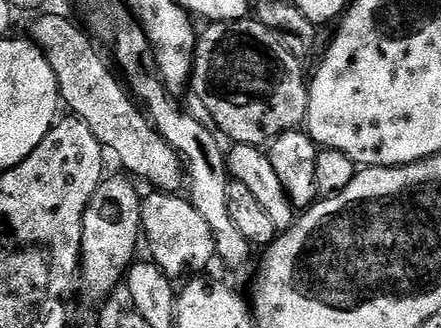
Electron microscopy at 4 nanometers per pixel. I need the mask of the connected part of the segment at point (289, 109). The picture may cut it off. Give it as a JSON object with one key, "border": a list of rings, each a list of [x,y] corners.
{"border":[[[244,20],[241,22],[212,22],[206,27],[208,30],[198,35],[197,45],[195,47],[195,67],[191,70],[190,89],[195,89],[195,98],[201,105],[207,109],[206,117],[213,123],[215,130],[225,132],[225,136],[229,136],[232,143],[241,146],[257,146],[260,148],[266,147],[271,139],[278,138],[280,134],[289,132],[290,130],[300,129],[307,121],[307,88],[309,85],[308,79],[303,78],[303,70],[300,59],[295,58],[285,48],[285,44],[281,44],[279,35],[274,30],[265,28],[260,22],[254,20]]]}

